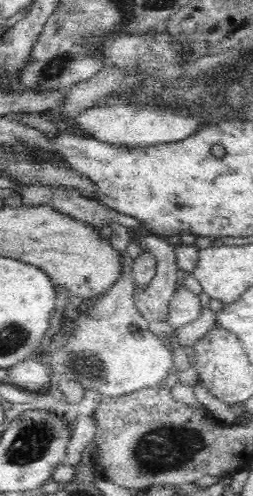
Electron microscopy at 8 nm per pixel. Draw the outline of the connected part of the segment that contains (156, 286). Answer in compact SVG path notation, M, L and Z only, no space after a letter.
M145 231L145 245L156 257L157 271L143 293L134 294L133 301L135 308L148 322L166 321L178 278L179 268L174 253L175 241Z

